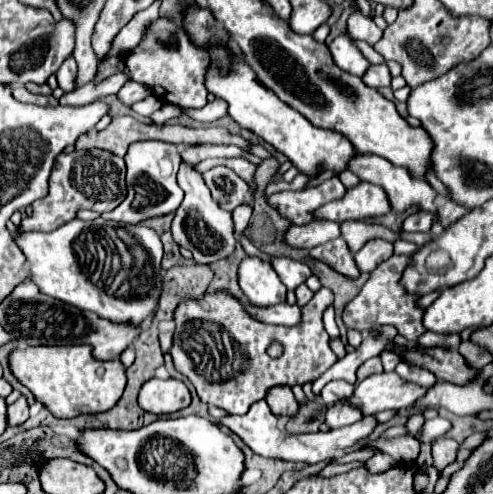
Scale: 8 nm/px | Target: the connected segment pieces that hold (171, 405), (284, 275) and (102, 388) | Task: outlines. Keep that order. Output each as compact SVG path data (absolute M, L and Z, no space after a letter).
M151 379L141 387L139 405L155 415L169 415L185 409L191 403L191 393L187 385L179 379Z
M273 257L271 265L273 265L275 273L279 275L281 283L291 291L297 289L297 285L305 283L305 279L311 275L311 269L305 263L295 261L295 259L287 259L287 257Z
M91 345L17 349L9 357L9 365L13 375L35 395L35 399L41 401L55 417L61 419L111 409L121 399L121 393L127 383L123 363L119 359L93 359Z

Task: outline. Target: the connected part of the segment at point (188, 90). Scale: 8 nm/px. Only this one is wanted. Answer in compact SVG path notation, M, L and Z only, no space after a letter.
M165 19L153 23L141 45L125 57L125 67L131 71L133 81L153 89L159 101L181 109L201 109L207 105L205 73L209 62L210 57L204 49L197 49L181 27L175 27Z

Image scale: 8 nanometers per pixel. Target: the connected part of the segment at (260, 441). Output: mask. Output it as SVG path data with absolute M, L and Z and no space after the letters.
M257 401L247 415L229 415L223 417L221 423L225 427L229 427L235 435L239 435L247 447L251 447L255 453L269 457L269 459L281 459L281 461L295 461L295 463L319 463L325 459L331 459L335 451L339 449L349 449L353 447L357 441L367 439L373 429L375 429L375 419L363 417L361 421L349 425L349 427L341 427L341 429L329 429L329 431L321 431L321 433L307 433L307 435L293 435L287 431L281 431L275 423L275 415L269 411L269 405L265 405L265 401Z

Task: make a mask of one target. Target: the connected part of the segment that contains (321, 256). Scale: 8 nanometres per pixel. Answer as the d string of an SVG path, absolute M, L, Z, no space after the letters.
M341 237L333 239L333 241L325 243L325 245L319 245L319 247L311 249L309 253L311 253L313 259L333 267L333 271L337 271L337 273L341 273L341 275L345 275L349 279L359 277L359 269L357 269L355 261L353 261L353 255L351 255L347 243Z

